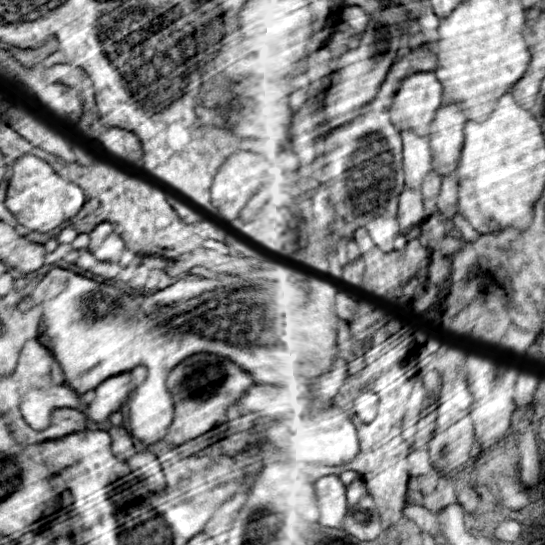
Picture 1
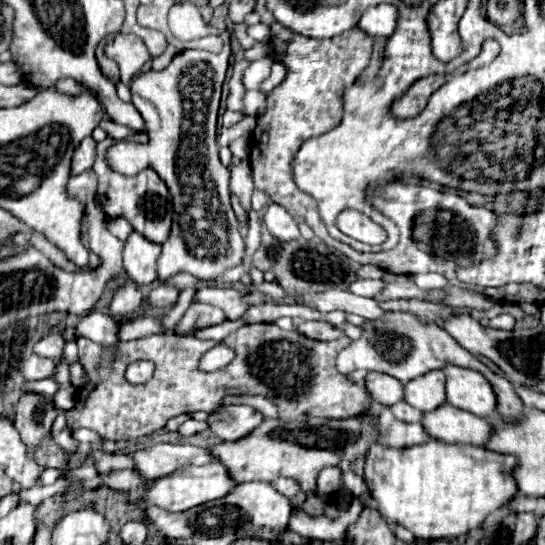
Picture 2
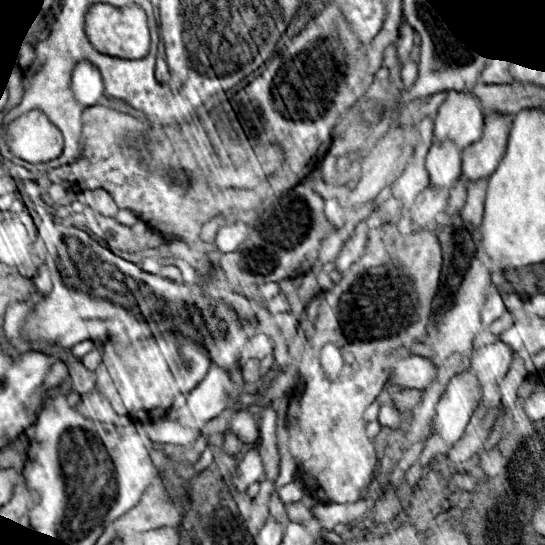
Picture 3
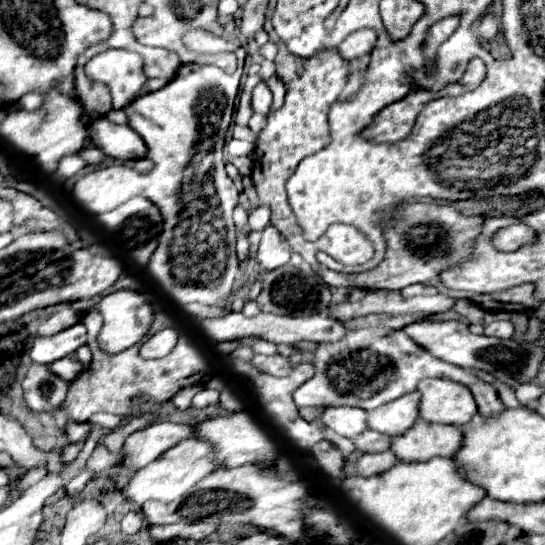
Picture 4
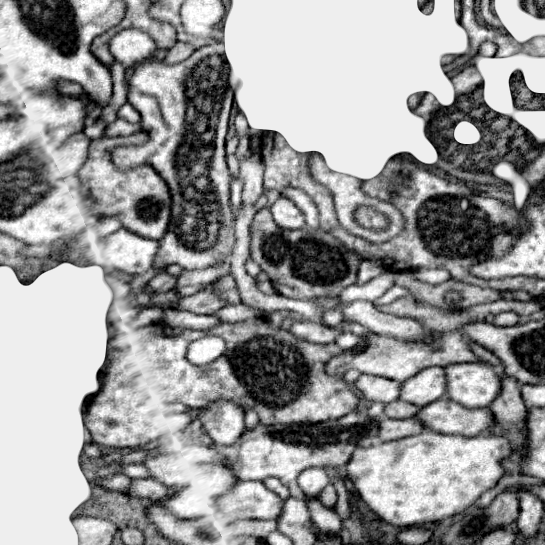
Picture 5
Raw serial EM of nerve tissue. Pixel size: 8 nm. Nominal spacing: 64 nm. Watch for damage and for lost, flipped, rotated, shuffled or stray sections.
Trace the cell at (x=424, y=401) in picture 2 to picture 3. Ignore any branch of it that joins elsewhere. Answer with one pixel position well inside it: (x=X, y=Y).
(x=444, y=161)

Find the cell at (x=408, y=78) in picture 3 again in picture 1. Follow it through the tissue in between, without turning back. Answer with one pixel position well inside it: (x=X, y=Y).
(x=356, y=16)

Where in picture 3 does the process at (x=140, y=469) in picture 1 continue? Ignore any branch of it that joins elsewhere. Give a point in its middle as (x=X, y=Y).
(x=94, y=404)

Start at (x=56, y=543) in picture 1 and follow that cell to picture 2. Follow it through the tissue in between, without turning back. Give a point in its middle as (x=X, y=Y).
(x=3, y=96)

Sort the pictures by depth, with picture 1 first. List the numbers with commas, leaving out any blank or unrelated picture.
1, 4, 2, 5, 3

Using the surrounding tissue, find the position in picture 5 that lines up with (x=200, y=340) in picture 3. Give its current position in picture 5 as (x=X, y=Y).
(x=180, y=220)

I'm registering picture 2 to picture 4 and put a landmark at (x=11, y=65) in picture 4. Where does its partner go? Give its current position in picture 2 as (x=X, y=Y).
(x=38, y=50)

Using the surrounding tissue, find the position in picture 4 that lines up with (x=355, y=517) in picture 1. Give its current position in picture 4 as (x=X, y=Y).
(x=44, y=372)

